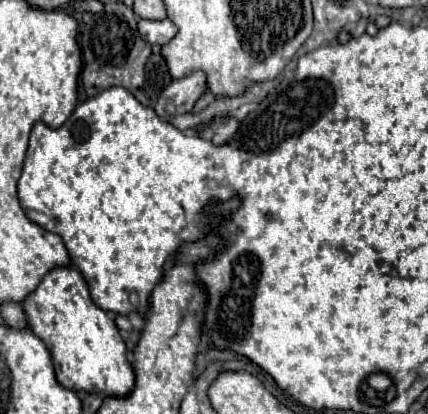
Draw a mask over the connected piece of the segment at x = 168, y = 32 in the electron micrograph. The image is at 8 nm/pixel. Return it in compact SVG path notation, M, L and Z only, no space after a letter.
M140 19L140 35L148 41L148 43L156 43L156 45L166 45L170 39L176 37L178 29L170 19L162 19L162 21L148 21L148 19Z

